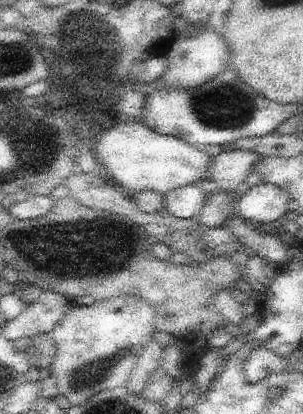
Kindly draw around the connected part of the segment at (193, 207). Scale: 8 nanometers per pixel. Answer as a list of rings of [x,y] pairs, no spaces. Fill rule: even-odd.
[[[188,185],[174,188],[164,195],[165,207],[177,218],[196,218],[208,198],[200,186]]]

